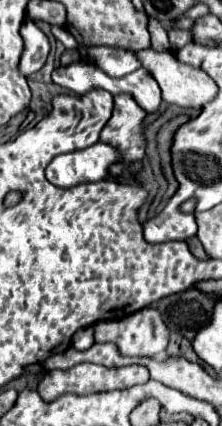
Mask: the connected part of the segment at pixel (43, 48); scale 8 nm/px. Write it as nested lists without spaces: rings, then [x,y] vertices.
[[[26,18],[20,34],[24,38],[24,50],[20,58],[20,73],[27,77],[44,66],[46,56],[50,52],[50,40],[36,26],[36,22],[32,18]]]

